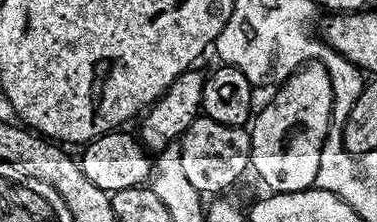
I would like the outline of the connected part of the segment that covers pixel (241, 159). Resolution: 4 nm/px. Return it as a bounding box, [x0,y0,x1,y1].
[180,115,251,194]

